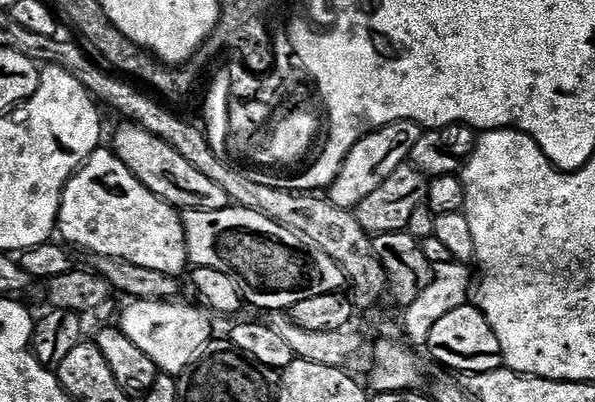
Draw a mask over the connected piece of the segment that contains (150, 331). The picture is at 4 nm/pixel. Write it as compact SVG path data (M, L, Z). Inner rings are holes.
M177 298L133 300L126 303L129 305L119 321L121 332L127 334L127 338L131 338L131 342L135 342L135 346L139 346L139 350L143 350L147 358L151 358L151 362L155 362L158 373L165 373L174 378L189 371L194 361L206 351L204 348L213 336L213 324L209 321L210 313L196 303L180 304L181 302Z

